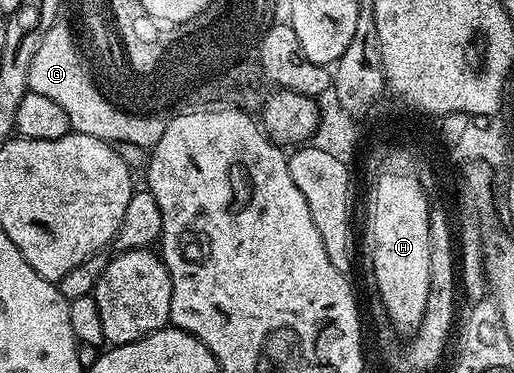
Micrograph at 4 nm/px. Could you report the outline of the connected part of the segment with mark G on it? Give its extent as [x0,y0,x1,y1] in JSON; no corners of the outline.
[28,30,165,150]

